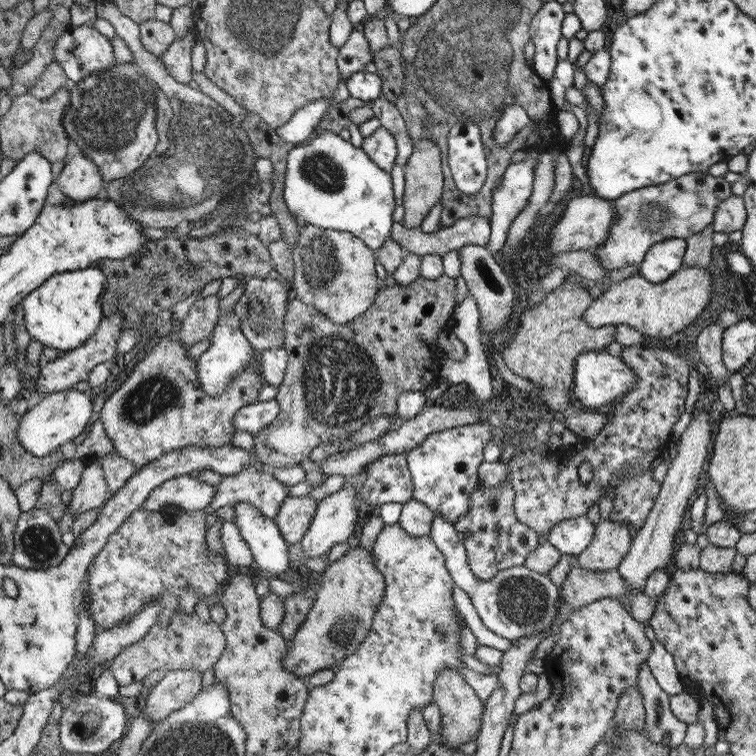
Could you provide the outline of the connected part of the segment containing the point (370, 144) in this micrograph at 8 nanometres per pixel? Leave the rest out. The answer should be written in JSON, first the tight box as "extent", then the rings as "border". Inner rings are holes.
{"extent":[361,128,397,174],"border":[[[379,128],[375,134],[363,140],[361,150],[365,156],[369,156],[369,160],[373,160],[373,164],[377,164],[377,168],[391,174],[397,160],[397,144],[393,140],[393,134],[389,134],[385,128]]]}

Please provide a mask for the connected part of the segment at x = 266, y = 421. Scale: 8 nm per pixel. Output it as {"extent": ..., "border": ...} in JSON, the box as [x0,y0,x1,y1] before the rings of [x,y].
{"extent":[235,398,279,438],"border":[[[275,398],[263,400],[263,402],[259,400],[237,412],[235,426],[237,426],[237,430],[247,432],[255,438],[259,430],[265,430],[277,418],[277,414],[279,414],[279,404]]]}

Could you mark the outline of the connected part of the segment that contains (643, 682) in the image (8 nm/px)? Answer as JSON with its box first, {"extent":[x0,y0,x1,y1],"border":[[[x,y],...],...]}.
{"extent":[637,666,685,748],"border":[[[641,666],[637,690],[643,700],[645,710],[645,734],[653,744],[661,744],[663,748],[677,748],[681,746],[685,734],[685,722],[677,720],[669,710],[669,696],[659,690],[647,666]]]}

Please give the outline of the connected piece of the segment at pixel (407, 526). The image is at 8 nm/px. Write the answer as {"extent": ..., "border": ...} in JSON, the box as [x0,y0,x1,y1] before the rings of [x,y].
{"extent":[399,502,435,538],"border":[[[405,502],[401,516],[399,516],[399,526],[413,538],[425,538],[431,536],[435,512],[429,510],[423,502]]]}

